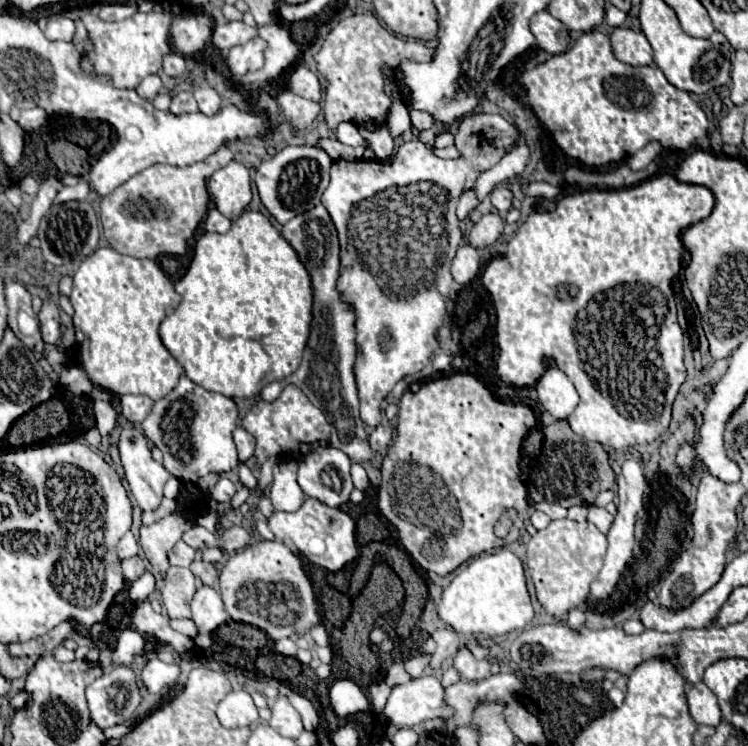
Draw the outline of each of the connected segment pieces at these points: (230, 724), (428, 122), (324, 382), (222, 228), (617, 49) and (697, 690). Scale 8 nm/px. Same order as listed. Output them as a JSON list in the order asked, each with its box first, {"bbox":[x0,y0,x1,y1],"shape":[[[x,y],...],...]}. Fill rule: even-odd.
[{"bbox":[217,691,259,729],"shape":[[[231,691],[217,707],[219,723],[227,729],[247,727],[259,719],[257,707],[247,691]]]},{"bbox":[410,110,433,126],"shape":[[[413,110],[410,112],[410,119],[413,126],[432,126],[433,118],[426,112]]]},{"bbox":[261,205,373,463],"shape":[[[317,205],[315,209],[293,217],[287,225],[283,225],[283,237],[285,241],[295,249],[297,257],[305,265],[311,277],[311,289],[313,289],[313,321],[311,321],[311,335],[307,341],[307,347],[303,351],[303,361],[299,369],[291,375],[287,375],[281,381],[269,383],[263,387],[261,397],[265,401],[275,401],[283,387],[293,383],[297,385],[307,399],[323,411],[331,425],[331,445],[341,449],[349,455],[353,463],[361,463],[373,457],[373,451],[367,441],[365,423],[359,419],[359,397],[357,397],[357,383],[353,375],[357,345],[355,345],[355,309],[351,303],[343,301],[343,295],[337,289],[337,279],[341,271],[341,259],[339,259],[339,239],[335,225],[323,205]]]},{"bbox":[205,207,231,233],"shape":[[[215,207],[209,209],[207,217],[205,217],[205,231],[215,231],[215,233],[227,233],[231,227],[231,221],[221,215]]]},{"bbox":[609,27,653,67],"shape":[[[617,27],[611,33],[609,41],[611,41],[613,55],[621,63],[627,63],[627,65],[633,65],[633,67],[653,63],[651,45],[641,31],[633,31],[633,29],[627,29],[627,27]]]},{"bbox":[687,683,721,727],"shape":[[[697,683],[687,691],[687,705],[695,723],[713,725],[713,727],[719,725],[721,709],[715,693],[705,683]]]}]

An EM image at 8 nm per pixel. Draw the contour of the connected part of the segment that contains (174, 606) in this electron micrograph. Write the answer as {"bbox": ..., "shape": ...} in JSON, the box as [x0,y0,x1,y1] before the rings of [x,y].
{"bbox":[161,567,195,619],"shape":[[[171,567],[161,589],[161,601],[171,619],[191,615],[191,599],[195,595],[195,575],[183,567]]]}

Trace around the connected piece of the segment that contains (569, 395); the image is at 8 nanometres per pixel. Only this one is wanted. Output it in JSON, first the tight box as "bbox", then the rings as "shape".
{"bbox":[537,367,579,419],"shape":[[[551,367],[543,373],[543,377],[537,383],[537,395],[539,395],[539,403],[555,419],[567,419],[567,415],[571,415],[571,411],[579,403],[579,395],[573,383],[557,367]]]}

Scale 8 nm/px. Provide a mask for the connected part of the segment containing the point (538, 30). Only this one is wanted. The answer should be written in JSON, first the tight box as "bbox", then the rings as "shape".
{"bbox":[531,11,569,53],"shape":[[[539,11],[531,17],[531,33],[537,39],[537,45],[549,53],[563,53],[569,47],[567,27],[555,19],[549,11]]]}

